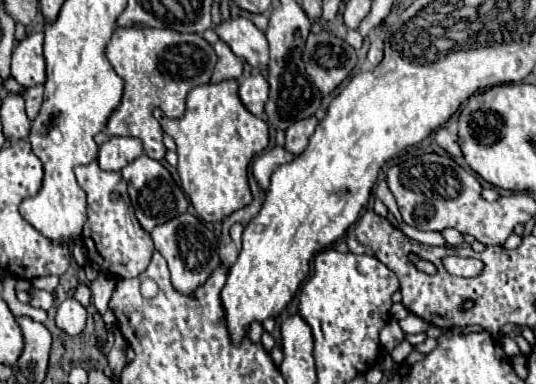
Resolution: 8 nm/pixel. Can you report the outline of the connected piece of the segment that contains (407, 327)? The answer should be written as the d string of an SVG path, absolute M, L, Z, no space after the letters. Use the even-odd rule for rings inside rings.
M412 313L406 319L400 319L398 325L400 325L400 329L404 333L422 333L422 331L428 329L428 323L424 323L424 319L420 319L420 317L412 315Z

